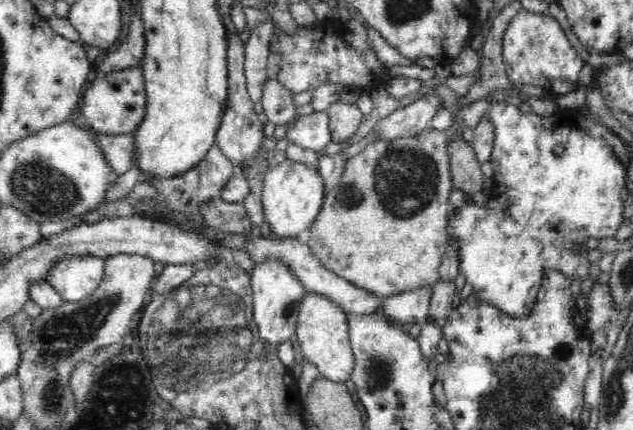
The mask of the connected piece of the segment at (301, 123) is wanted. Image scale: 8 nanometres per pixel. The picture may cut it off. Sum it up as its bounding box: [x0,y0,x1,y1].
[286,111,332,151]

